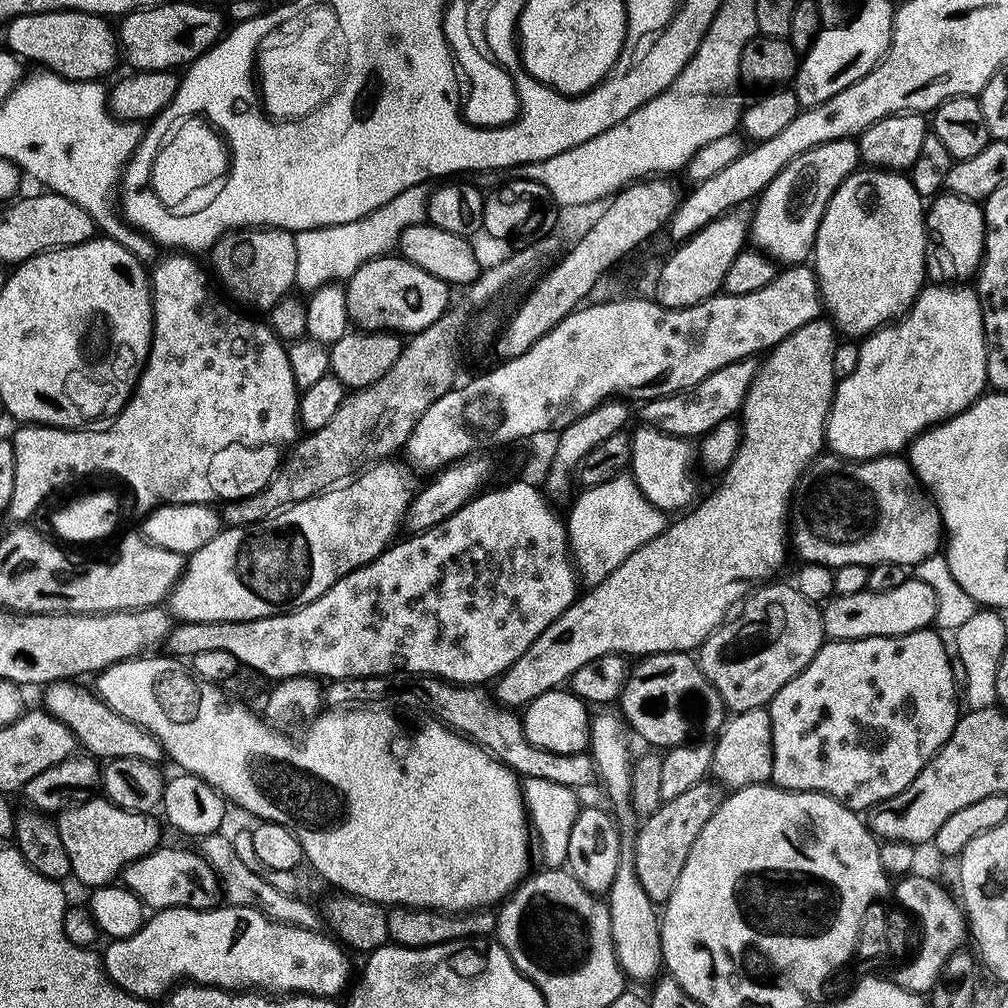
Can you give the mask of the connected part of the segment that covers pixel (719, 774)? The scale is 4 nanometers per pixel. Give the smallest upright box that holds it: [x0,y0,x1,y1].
[710,708,773,790]

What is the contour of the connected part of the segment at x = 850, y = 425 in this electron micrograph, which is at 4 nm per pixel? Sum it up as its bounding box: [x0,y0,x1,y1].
[824,282,989,460]

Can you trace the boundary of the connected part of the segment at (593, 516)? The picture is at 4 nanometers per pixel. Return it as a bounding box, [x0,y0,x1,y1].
[566,474,666,586]

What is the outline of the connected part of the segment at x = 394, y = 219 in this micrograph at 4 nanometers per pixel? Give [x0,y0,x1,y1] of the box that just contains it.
[295,186,429,290]

